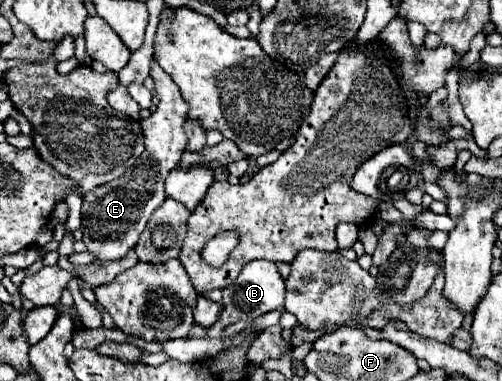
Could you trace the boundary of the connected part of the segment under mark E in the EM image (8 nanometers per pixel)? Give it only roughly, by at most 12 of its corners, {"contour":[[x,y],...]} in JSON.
{"contour":[[151,62],[157,110],[133,170],[83,196],[97,264],[135,246],[185,152],[187,104]]}

